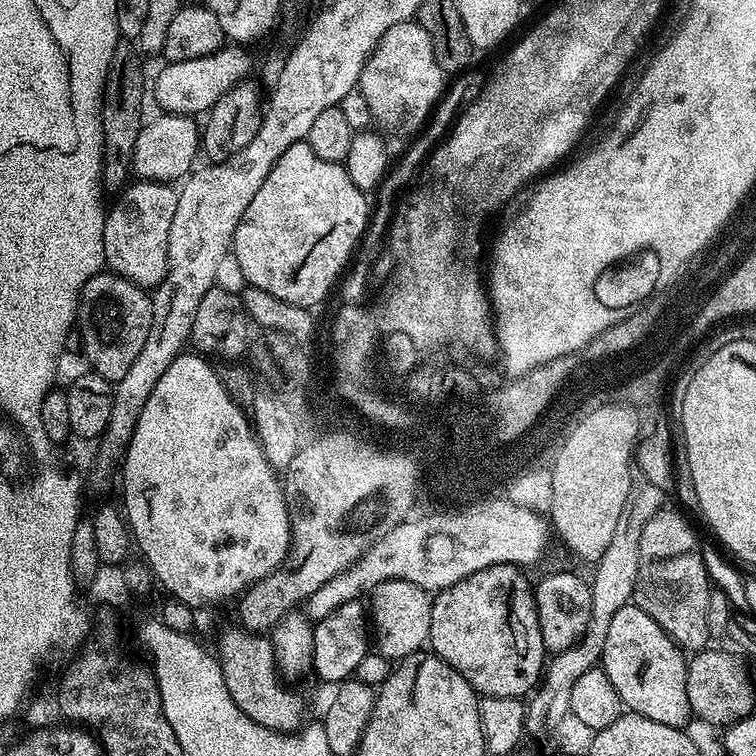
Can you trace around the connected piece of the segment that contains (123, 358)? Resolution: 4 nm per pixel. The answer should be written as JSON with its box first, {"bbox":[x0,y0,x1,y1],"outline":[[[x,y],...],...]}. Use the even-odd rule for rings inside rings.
{"bbox":[78,270,152,382],"outline":[[[102,270],[85,282],[78,305],[78,336],[80,332],[91,371],[113,382],[126,378],[134,358],[138,358],[146,338],[150,338],[151,325],[152,296],[145,289],[111,270]]]}

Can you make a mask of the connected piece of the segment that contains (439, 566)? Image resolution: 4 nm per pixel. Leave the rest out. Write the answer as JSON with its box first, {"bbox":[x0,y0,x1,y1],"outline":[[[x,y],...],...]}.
{"bbox":[306,498,550,622],"outline":[[[507,498],[490,499],[487,504],[484,504],[484,508],[473,509],[473,512],[465,513],[464,516],[436,517],[433,520],[424,520],[423,523],[406,524],[397,528],[391,535],[387,535],[387,539],[384,539],[383,543],[372,545],[359,560],[352,563],[346,570],[334,574],[334,578],[330,578],[330,582],[318,586],[318,590],[314,590],[314,594],[310,594],[310,598],[306,602],[306,615],[313,622],[325,620],[330,614],[334,614],[334,610],[338,610],[338,606],[351,600],[367,597],[374,588],[380,583],[386,583],[387,580],[405,580],[423,589],[431,588],[430,586],[434,585],[436,588],[441,586],[449,588],[462,582],[462,578],[466,578],[478,570],[486,570],[490,566],[532,564],[543,552],[544,546],[548,542],[548,532],[550,536],[549,527],[539,513],[526,510]]]}

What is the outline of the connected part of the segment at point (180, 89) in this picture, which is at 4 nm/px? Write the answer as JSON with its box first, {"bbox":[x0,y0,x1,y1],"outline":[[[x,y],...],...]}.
{"bbox":[150,46,252,117],"outline":[[[225,46],[219,48],[214,54],[203,56],[202,58],[194,58],[193,60],[173,60],[165,63],[164,69],[156,76],[156,81],[151,81],[150,96],[156,99],[156,104],[161,113],[169,116],[191,116],[199,117],[201,114],[211,112],[212,108],[218,102],[218,98],[222,98],[222,94],[226,94],[226,90],[230,90],[233,86],[242,80],[249,79],[248,71],[252,68],[252,60],[247,56],[245,49],[240,46]]]}

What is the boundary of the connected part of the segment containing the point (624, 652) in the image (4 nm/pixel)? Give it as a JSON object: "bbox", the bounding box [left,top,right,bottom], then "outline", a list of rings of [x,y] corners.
{"bbox":[602,602,693,727],"outline":[[[633,602],[614,614],[610,630],[606,630],[603,656],[612,656],[612,660],[602,660],[602,667],[606,678],[614,682],[614,690],[618,690],[620,703],[627,711],[642,714],[650,722],[662,722],[662,726],[689,727],[688,720],[693,715],[686,698],[688,660],[680,645],[670,639],[646,610]]]}

